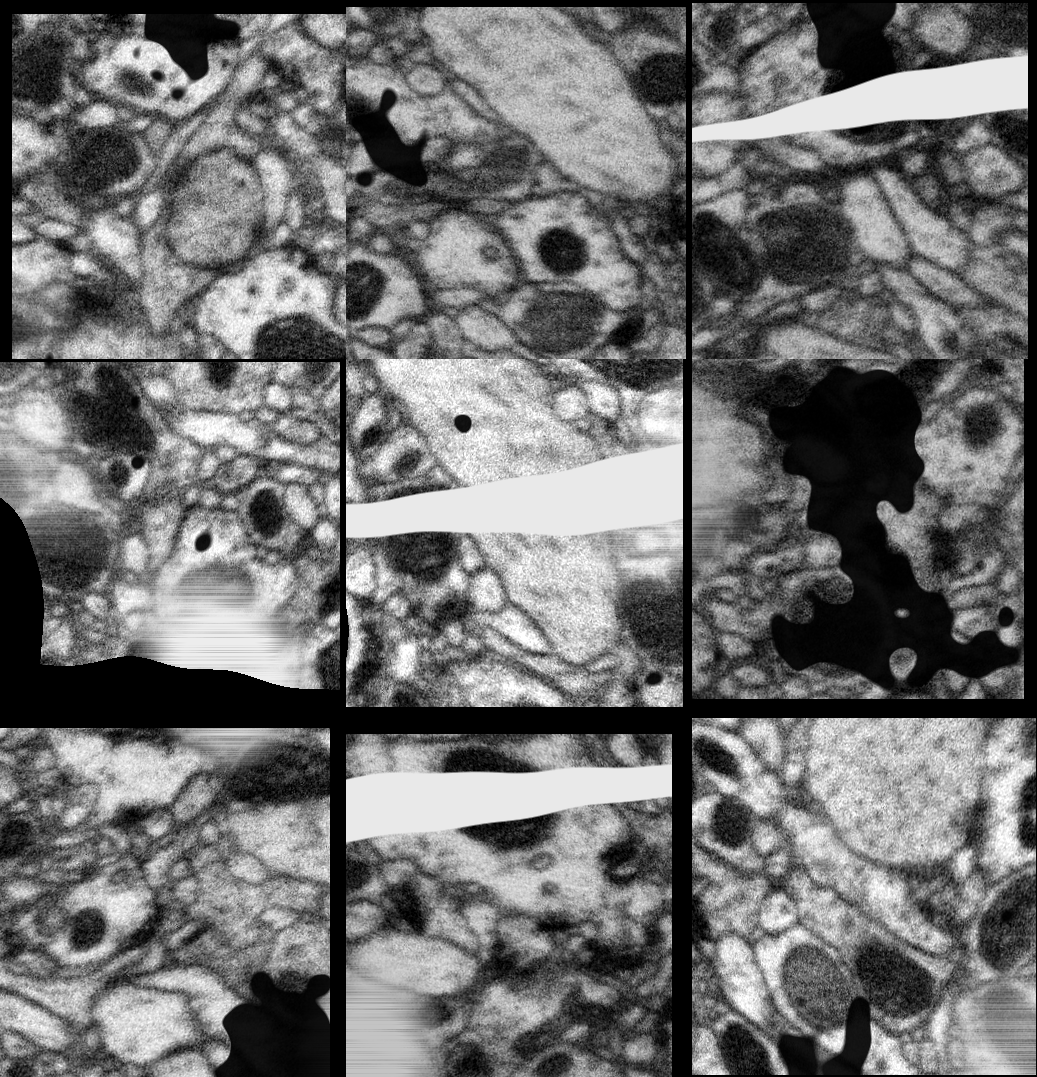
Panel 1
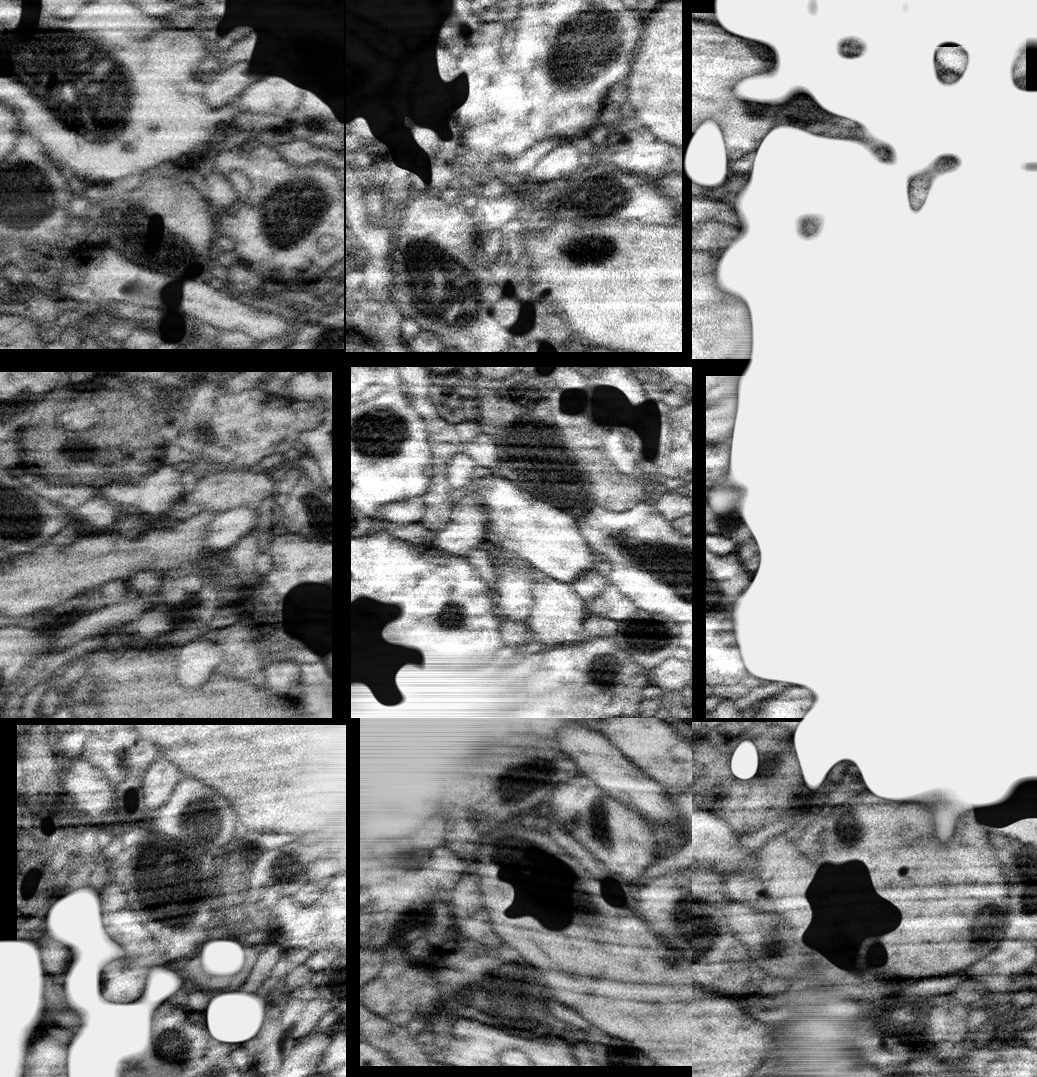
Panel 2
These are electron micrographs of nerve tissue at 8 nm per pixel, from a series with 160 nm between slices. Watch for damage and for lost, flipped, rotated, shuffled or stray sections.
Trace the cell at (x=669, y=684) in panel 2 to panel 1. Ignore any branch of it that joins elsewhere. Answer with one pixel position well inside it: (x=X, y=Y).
(x=357, y=919)

